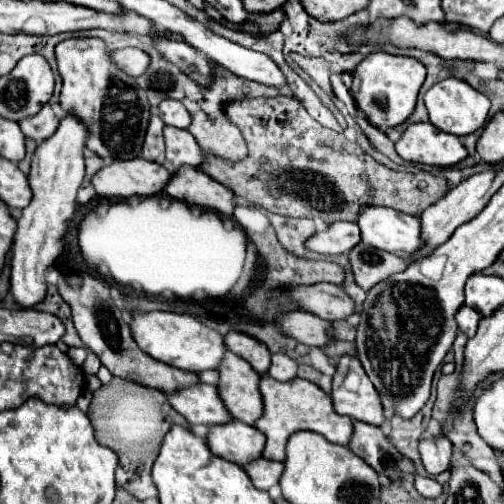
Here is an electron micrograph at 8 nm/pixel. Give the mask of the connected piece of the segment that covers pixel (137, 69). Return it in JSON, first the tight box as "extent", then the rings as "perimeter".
{"extent":[111,48,149,78],"perimeter":[[[123,48],[123,50],[115,50],[111,52],[111,58],[117,66],[121,66],[121,70],[125,70],[125,74],[129,74],[131,78],[141,76],[147,66],[149,66],[149,56],[139,50],[139,48]]]}

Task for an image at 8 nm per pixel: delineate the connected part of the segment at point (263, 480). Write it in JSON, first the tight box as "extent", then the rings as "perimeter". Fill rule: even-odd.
{"extent":[243,458,283,490],"perimeter":[[[257,458],[257,462],[245,464],[243,468],[245,468],[247,476],[251,478],[253,486],[259,490],[269,490],[273,484],[279,482],[281,472],[283,472],[281,462],[273,462],[273,460],[265,460],[265,458]]]}

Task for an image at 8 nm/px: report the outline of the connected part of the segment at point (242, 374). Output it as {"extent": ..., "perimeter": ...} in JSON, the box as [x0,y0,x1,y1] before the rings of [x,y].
{"extent":[217,350,263,424],"perimeter":[[[229,350],[225,352],[221,366],[217,366],[217,372],[217,390],[231,418],[245,424],[255,424],[263,414],[263,402],[257,388],[259,374],[249,366],[247,360]]]}

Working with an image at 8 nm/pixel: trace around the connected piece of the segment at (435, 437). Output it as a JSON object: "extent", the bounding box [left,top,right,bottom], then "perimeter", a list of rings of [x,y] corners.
{"extent":[419,434,451,476],"perimeter":[[[431,434],[419,442],[421,462],[427,474],[437,476],[449,468],[451,462],[451,442],[445,434]]]}

